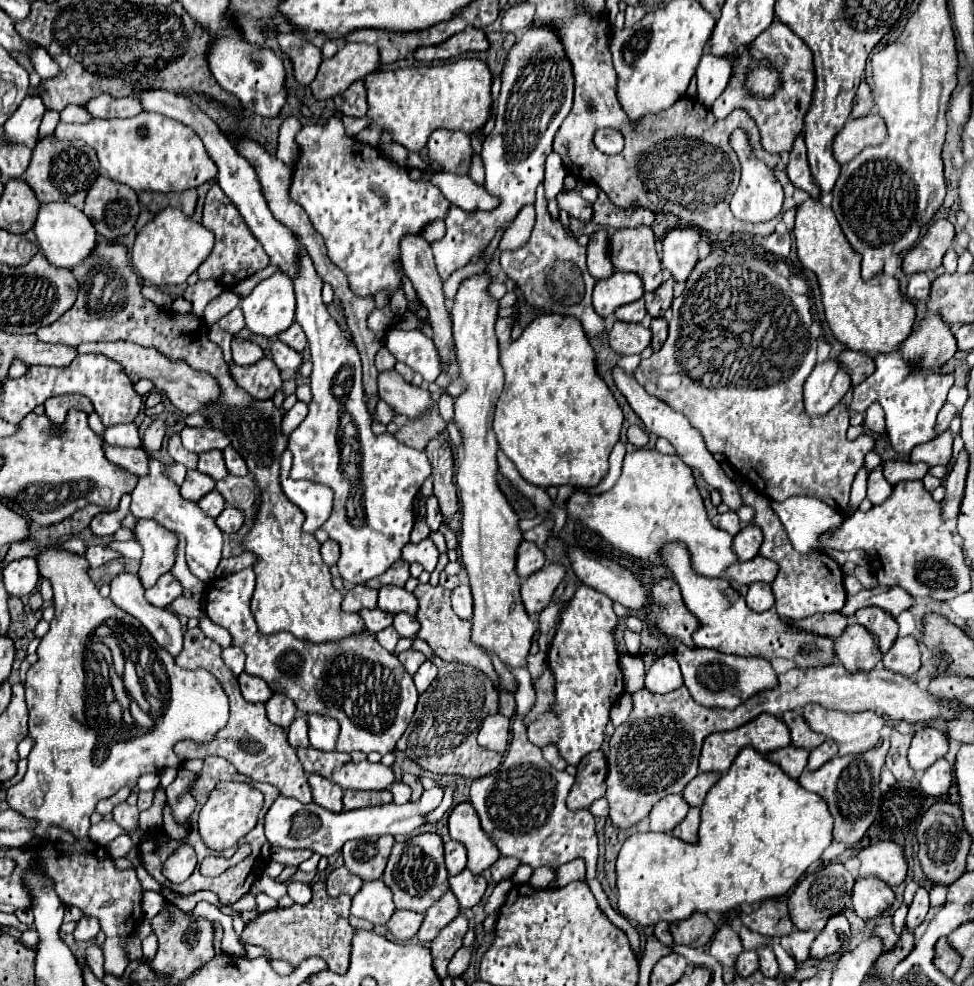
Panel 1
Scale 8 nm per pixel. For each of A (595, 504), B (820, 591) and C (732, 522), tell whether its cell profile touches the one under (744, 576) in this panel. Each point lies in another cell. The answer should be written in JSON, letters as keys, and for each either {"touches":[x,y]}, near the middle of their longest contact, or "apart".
{"A":{"touches":[729,566]},"B":{"touches":[774,562]},"C":"apart"}

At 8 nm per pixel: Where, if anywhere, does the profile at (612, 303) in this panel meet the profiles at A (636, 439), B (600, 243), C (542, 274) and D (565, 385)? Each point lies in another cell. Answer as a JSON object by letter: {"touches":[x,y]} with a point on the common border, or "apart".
{"A":"apart","B":{"touches":[606,278]},"C":{"touches":[592,303]},"D":"apart"}

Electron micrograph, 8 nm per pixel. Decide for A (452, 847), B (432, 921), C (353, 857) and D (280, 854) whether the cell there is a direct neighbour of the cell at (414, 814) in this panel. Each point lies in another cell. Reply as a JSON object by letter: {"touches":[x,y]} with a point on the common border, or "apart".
{"A":"apart","B":"apart","C":{"touches":[364,837]},"D":{"touches":[293,848]}}

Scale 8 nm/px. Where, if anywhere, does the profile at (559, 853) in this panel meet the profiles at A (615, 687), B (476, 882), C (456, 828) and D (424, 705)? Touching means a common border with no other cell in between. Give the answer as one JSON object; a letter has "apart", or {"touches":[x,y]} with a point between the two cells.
{"A":{"touches":[529,740]},"B":"apart","C":{"touches":[483,830]},"D":{"touches":[492,771]}}

